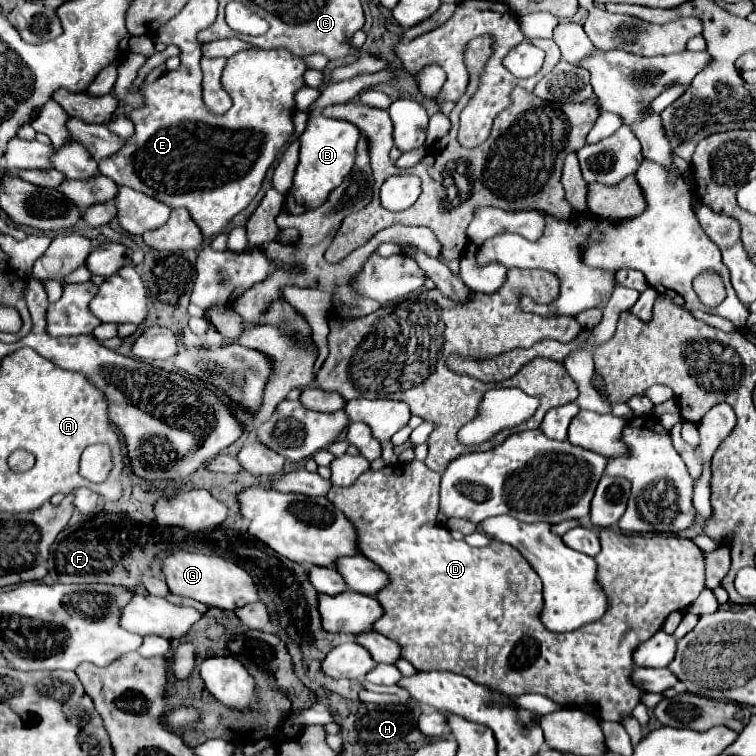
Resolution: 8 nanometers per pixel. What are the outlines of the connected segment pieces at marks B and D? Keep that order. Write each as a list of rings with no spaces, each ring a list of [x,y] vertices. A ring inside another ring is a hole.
[[[310,114],[306,130],[300,134],[300,162],[296,168],[294,184],[286,196],[286,212],[302,214],[318,208],[328,194],[344,180],[344,176],[354,166],[356,142],[360,138],[360,130],[344,120],[326,118],[322,114]]]
[[[412,460],[412,462],[398,462],[398,464],[392,464],[392,466],[384,466],[382,470],[368,470],[364,472],[352,486],[348,488],[340,488],[340,486],[332,486],[330,492],[328,492],[328,500],[344,512],[346,518],[350,518],[350,522],[358,528],[358,540],[360,540],[360,548],[362,548],[362,554],[366,554],[366,558],[374,560],[376,564],[380,564],[380,568],[390,576],[390,584],[388,588],[384,588],[382,592],[378,592],[376,600],[382,604],[382,608],[386,608],[386,616],[382,616],[382,620],[378,620],[376,624],[376,632],[384,634],[384,636],[390,636],[390,640],[398,640],[402,644],[402,654],[408,662],[412,662],[412,666],[418,670],[418,672],[430,672],[430,670],[450,670],[454,674],[462,674],[478,684],[486,684],[502,694],[508,694],[512,698],[516,696],[522,696],[522,694],[544,694],[548,698],[552,698],[554,702],[558,702],[560,706],[570,706],[570,708],[582,708],[586,704],[590,706],[596,706],[598,708],[598,716],[600,720],[608,720],[608,722],[622,722],[624,716],[632,716],[632,710],[640,704],[642,700],[642,694],[644,690],[638,688],[634,682],[632,682],[632,672],[636,668],[634,660],[632,660],[632,654],[634,650],[650,640],[664,624],[666,616],[674,610],[684,610],[688,608],[696,598],[698,594],[704,590],[704,552],[692,542],[692,540],[682,540],[682,538],[676,538],[676,536],[642,536],[642,534],[618,534],[610,528],[604,528],[600,530],[600,543],[601,550],[598,556],[594,558],[596,564],[598,564],[598,584],[600,588],[604,590],[606,598],[610,600],[610,606],[606,610],[606,614],[592,622],[592,624],[586,624],[574,632],[568,632],[568,634],[558,634],[558,632],[550,632],[546,630],[536,614],[540,612],[540,606],[542,606],[542,582],[538,578],[538,574],[532,570],[532,566],[524,560],[524,556],[512,548],[512,546],[506,546],[502,542],[492,542],[490,546],[486,548],[472,548],[468,546],[466,542],[456,542],[452,536],[450,536],[450,530],[446,526],[440,526],[436,522],[436,516],[438,516],[438,490],[440,490],[440,474],[426,468],[424,462],[418,462],[418,460]]]

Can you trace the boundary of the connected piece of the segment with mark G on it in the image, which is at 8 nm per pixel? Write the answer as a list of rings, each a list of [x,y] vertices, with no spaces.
[[[178,550],[162,560],[164,580],[172,594],[194,598],[210,608],[236,610],[252,602],[260,602],[256,580],[238,564],[228,562],[216,554],[198,554],[188,550]]]

